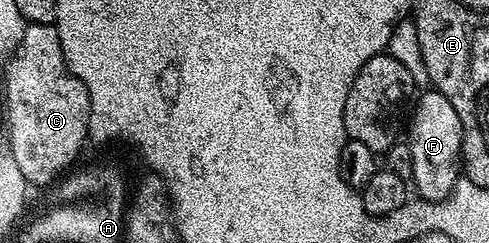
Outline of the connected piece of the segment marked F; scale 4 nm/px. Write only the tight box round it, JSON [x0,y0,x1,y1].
[407,88,463,202]

